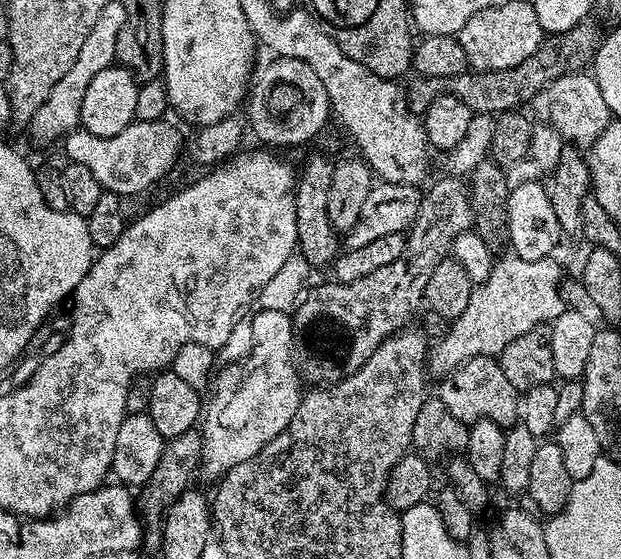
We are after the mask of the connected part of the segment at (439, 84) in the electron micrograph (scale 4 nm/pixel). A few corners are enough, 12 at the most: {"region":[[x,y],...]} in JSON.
{"region":[[594,18],[548,34],[521,65],[415,77],[412,111],[452,95],[477,115],[526,108],[599,51]]}

